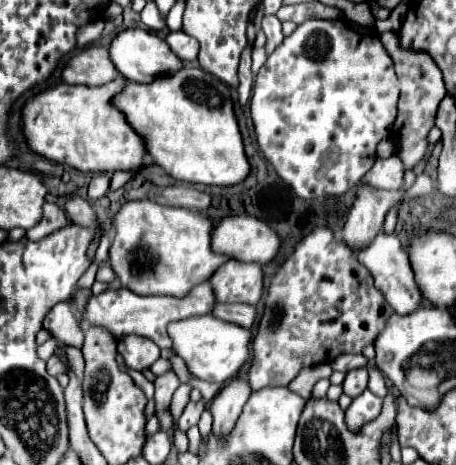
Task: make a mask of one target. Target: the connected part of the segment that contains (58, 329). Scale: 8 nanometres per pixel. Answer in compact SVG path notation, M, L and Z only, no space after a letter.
M70 303L54 305L48 315L44 317L44 327L64 345L82 349L84 345L84 331L80 327L80 319L74 313Z

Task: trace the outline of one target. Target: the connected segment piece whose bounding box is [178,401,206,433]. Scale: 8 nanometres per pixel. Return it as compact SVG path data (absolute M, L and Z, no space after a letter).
M190 401L190 403L186 405L186 409L184 409L184 413L182 413L180 421L178 421L178 429L186 433L190 427L198 425L200 415L202 415L202 411L204 411L204 407L206 407L206 403L204 403L204 401L198 401L198 403Z

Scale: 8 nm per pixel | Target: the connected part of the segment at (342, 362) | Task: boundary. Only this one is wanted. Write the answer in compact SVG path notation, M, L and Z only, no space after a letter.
M340 355L338 359L332 361L332 369L342 371L342 373L348 373L350 369L366 367L366 365L368 365L368 359L364 355Z

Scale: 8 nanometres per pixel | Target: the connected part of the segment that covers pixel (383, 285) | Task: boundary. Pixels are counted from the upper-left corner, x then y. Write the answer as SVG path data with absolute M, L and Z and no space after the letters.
M380 233L364 251L360 251L358 261L372 273L376 289L384 295L388 305L398 315L410 315L412 311L416 311L424 305L424 295L420 295L420 287L416 287L416 279L414 279L414 271L412 271L408 253L402 249L396 235Z

